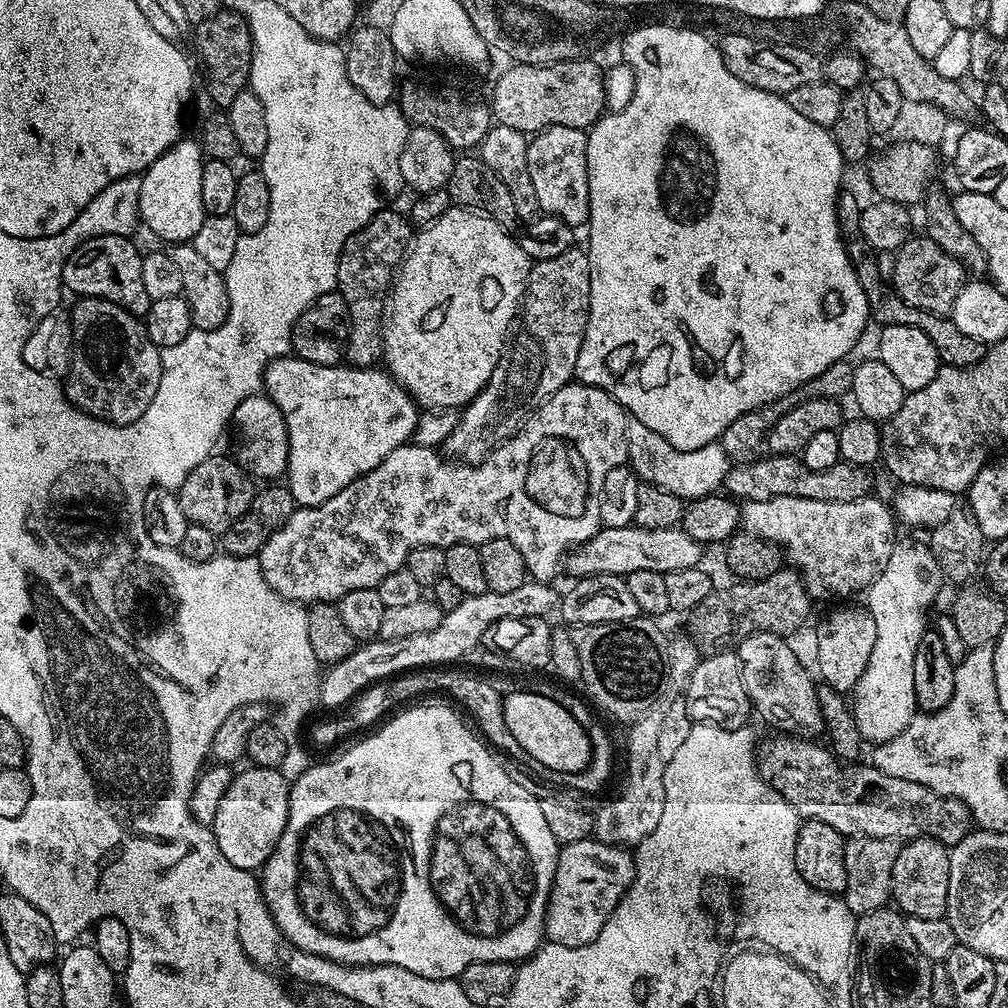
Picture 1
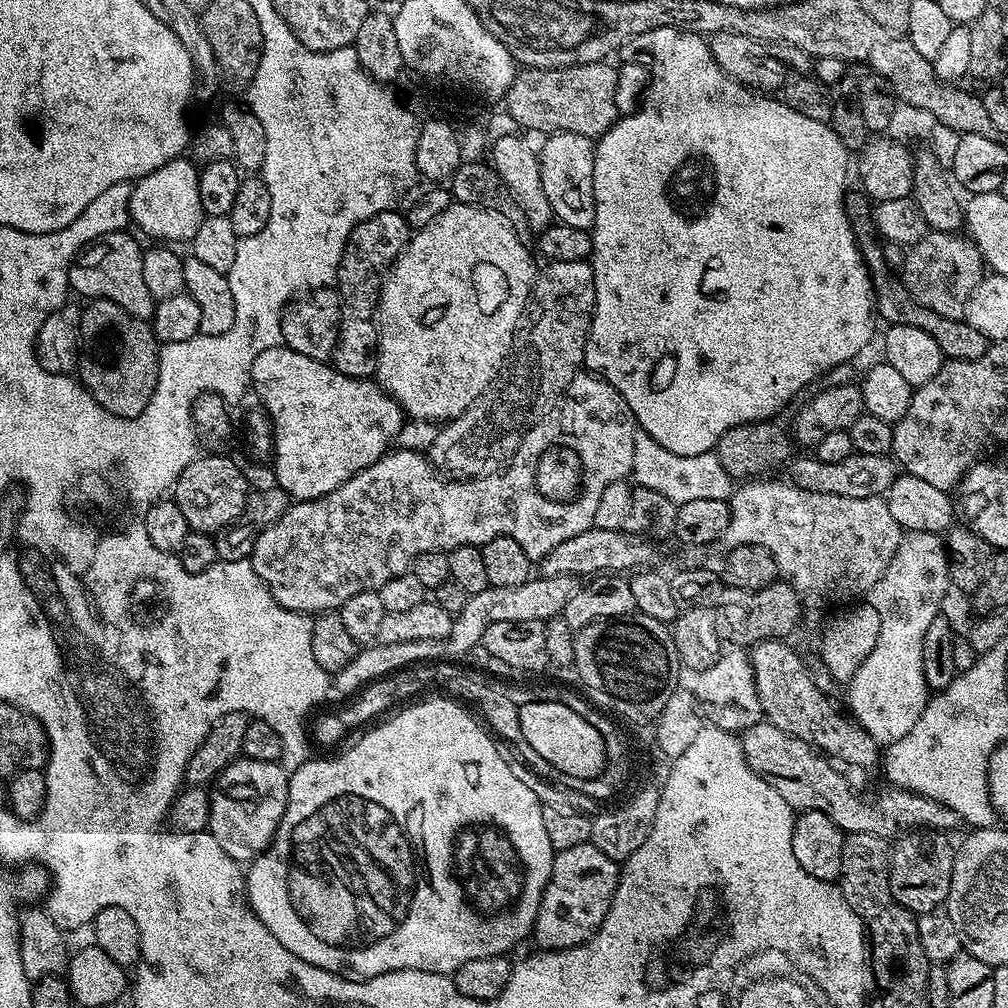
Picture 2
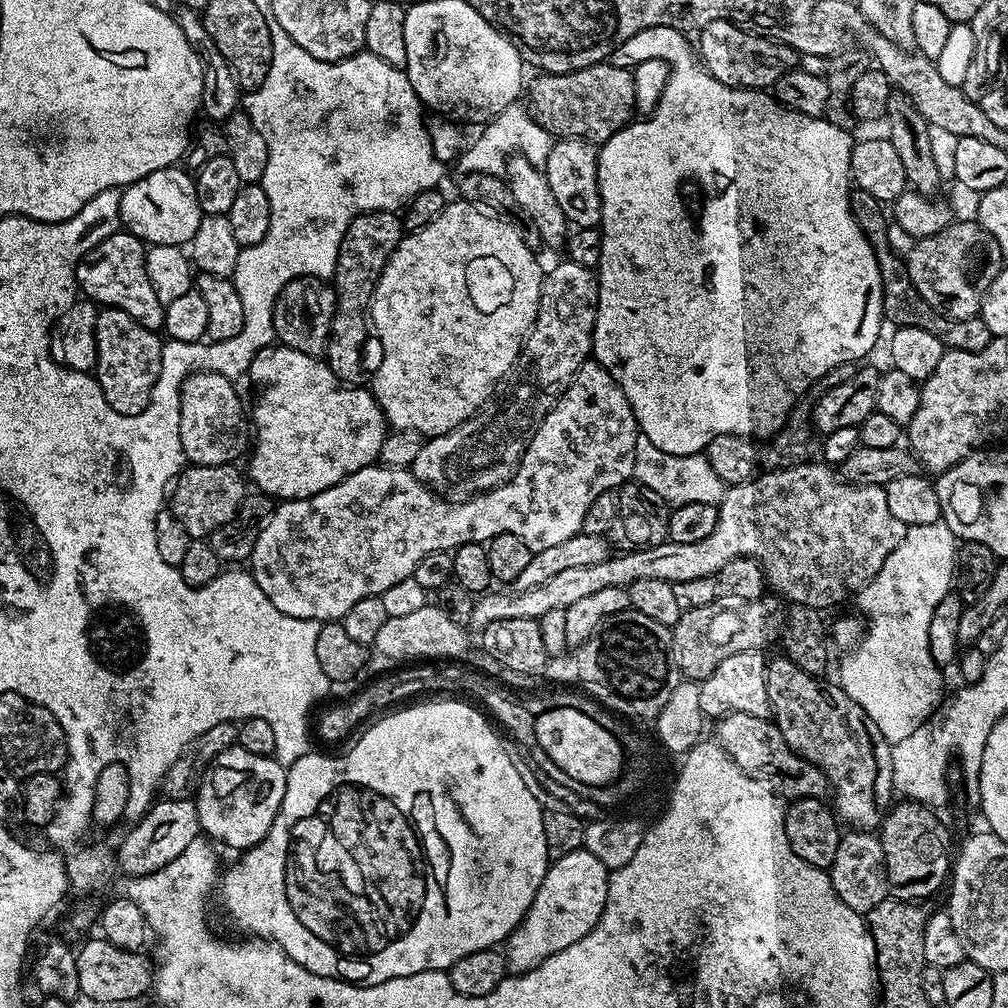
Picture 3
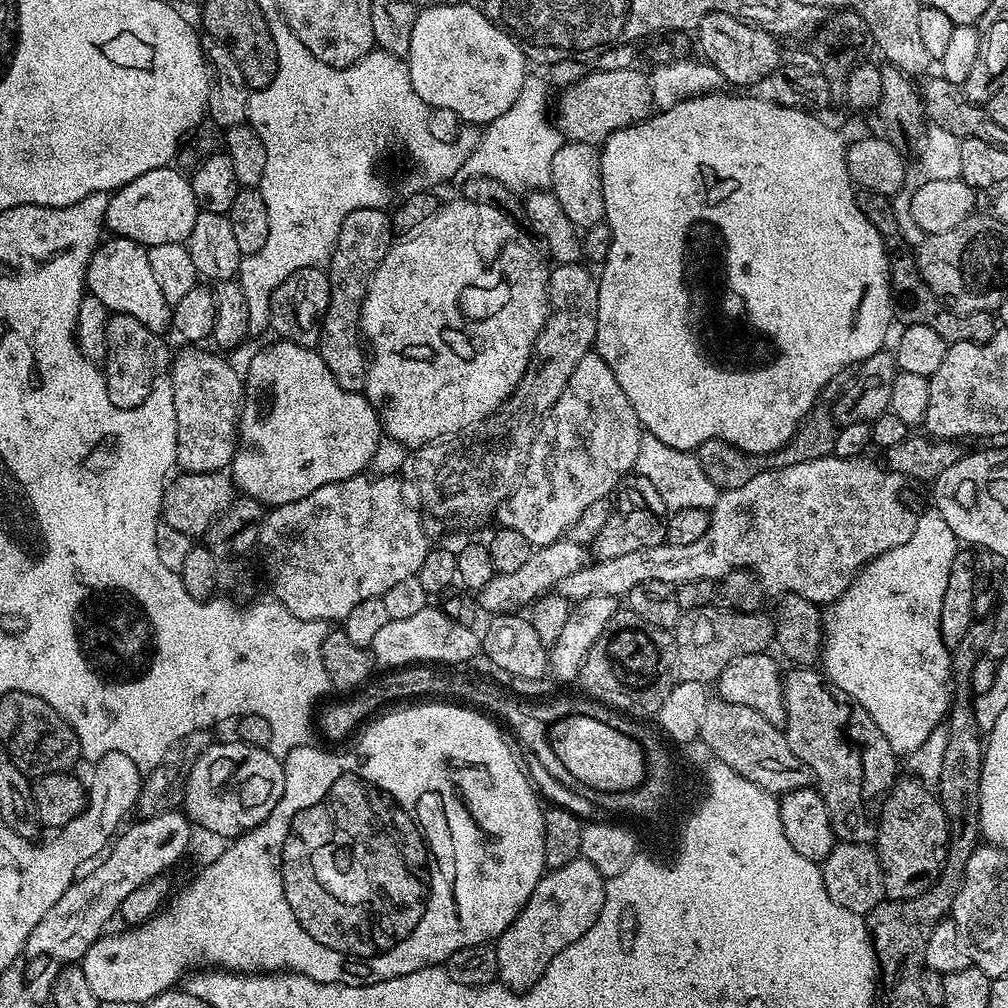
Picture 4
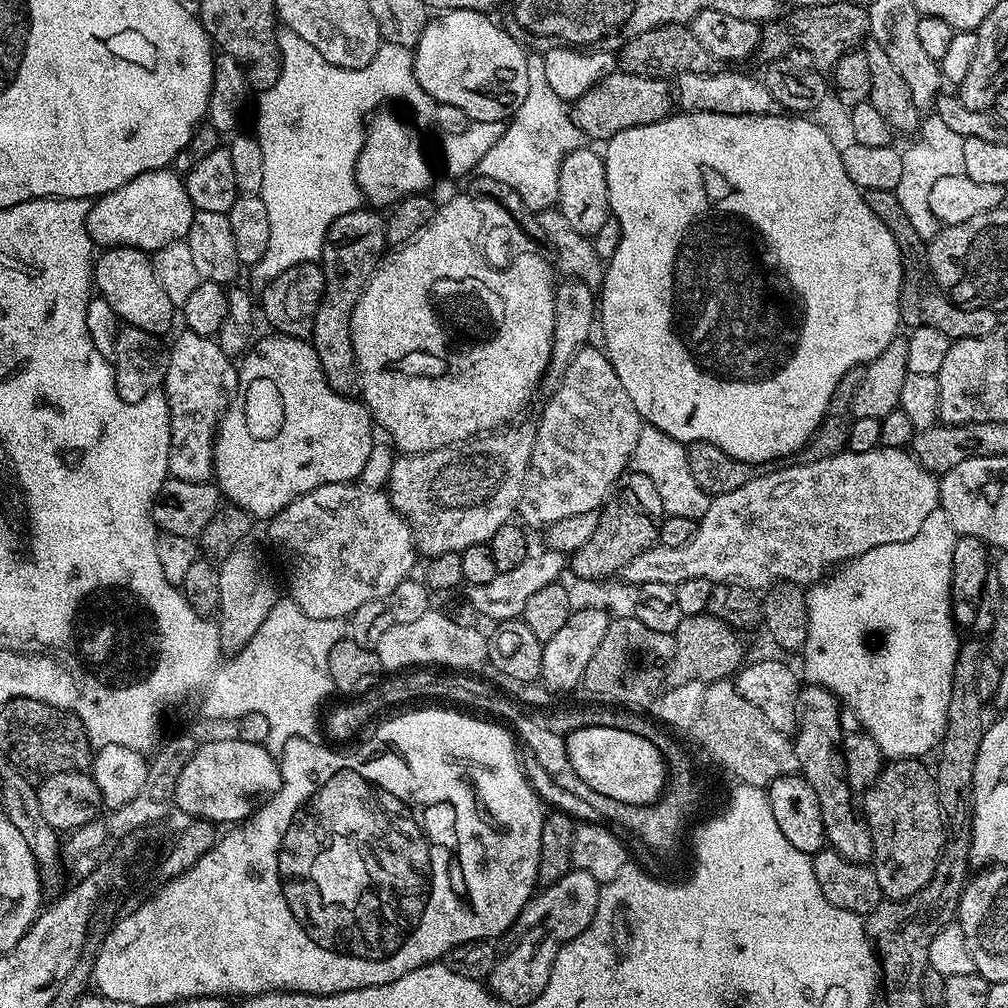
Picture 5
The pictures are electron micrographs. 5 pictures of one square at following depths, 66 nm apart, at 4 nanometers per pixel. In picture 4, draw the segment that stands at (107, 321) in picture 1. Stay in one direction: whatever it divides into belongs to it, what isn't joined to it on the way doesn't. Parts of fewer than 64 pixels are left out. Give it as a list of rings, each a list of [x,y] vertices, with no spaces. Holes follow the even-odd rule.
[[[112,314],[106,326],[107,356],[102,361],[104,380],[108,383],[110,402],[119,408],[137,408],[145,404],[150,394],[156,391],[157,382],[169,371],[170,352],[161,333],[150,330],[130,318],[130,314]]]

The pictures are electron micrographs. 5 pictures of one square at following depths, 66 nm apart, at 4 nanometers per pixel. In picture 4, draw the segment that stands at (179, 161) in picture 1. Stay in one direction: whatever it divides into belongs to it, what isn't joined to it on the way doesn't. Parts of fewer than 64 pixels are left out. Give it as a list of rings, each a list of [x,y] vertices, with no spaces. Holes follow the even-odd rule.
[[[169,166],[150,170],[142,174],[142,178],[134,178],[134,182],[111,193],[104,222],[109,233],[130,238],[149,249],[167,244],[184,244],[190,230],[194,230],[194,218],[200,211],[191,179],[179,168]]]

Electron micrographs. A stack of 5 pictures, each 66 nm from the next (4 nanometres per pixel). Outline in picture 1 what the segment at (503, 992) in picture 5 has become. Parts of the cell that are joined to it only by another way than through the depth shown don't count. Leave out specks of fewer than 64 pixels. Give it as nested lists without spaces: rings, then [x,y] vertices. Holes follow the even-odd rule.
[[[595,838],[563,845],[558,854],[558,866],[544,919],[545,937],[558,946],[571,948],[594,942],[632,885],[635,873],[636,862],[627,847],[607,845]]]

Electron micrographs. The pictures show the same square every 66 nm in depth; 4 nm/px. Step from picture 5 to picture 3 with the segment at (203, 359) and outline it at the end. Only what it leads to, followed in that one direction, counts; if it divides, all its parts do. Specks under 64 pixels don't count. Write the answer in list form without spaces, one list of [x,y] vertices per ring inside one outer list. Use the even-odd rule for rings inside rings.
[[[193,370],[182,382],[180,433],[184,458],[189,465],[222,466],[239,461],[239,456],[245,455],[250,444],[250,424],[246,419],[246,404],[240,401],[232,384],[235,383],[229,377],[203,370]]]

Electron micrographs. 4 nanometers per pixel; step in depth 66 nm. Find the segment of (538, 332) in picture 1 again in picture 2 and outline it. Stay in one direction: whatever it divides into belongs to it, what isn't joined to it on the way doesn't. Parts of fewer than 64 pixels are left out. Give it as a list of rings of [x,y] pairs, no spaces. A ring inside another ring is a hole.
[[[554,260],[543,265],[539,269],[536,283],[532,285],[532,294],[530,297],[530,316],[532,312],[532,321],[517,335],[512,350],[508,354],[507,360],[504,361],[504,366],[500,373],[496,375],[492,385],[487,388],[476,401],[468,407],[467,410],[460,416],[456,416],[453,420],[447,421],[440,428],[438,438],[434,438],[434,442],[428,448],[426,453],[431,465],[441,474],[447,474],[454,480],[476,480],[479,476],[491,476],[494,472],[499,472],[511,456],[518,450],[518,446],[522,442],[525,432],[536,423],[538,417],[549,407],[550,402],[555,401],[556,397],[563,392],[566,385],[576,376],[578,369],[584,363],[584,351],[586,350],[586,342],[590,338],[592,331],[592,315],[596,309],[596,291],[594,290],[594,270],[588,260],[575,260],[574,262],[562,262],[561,260]]]

